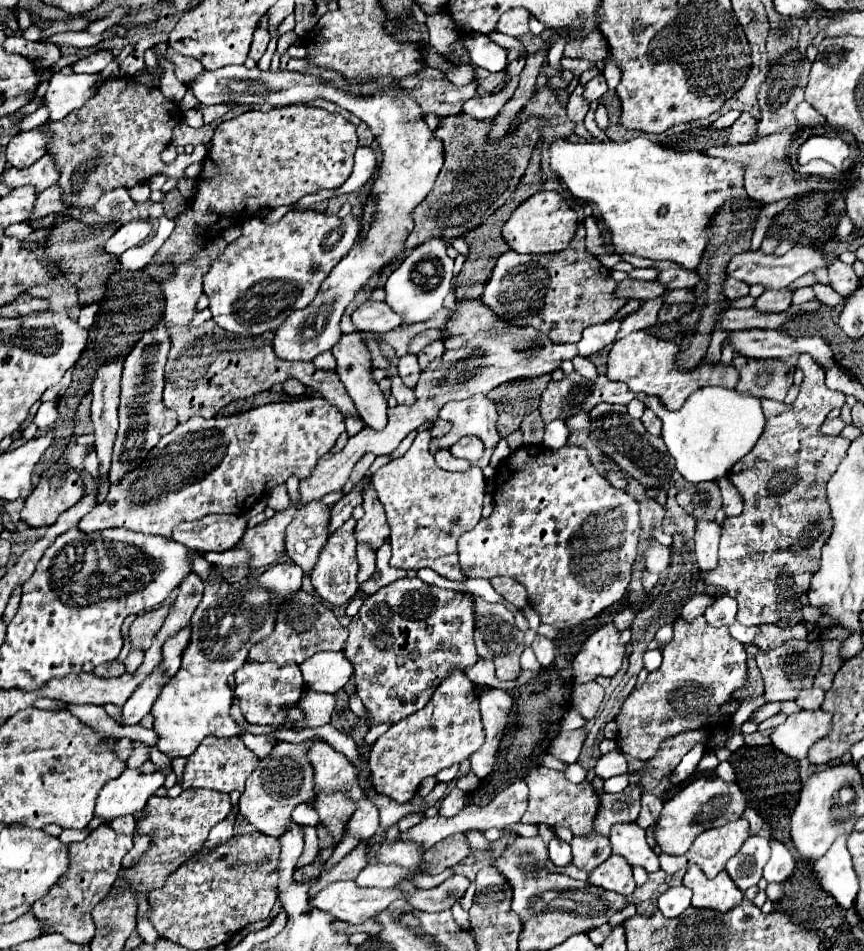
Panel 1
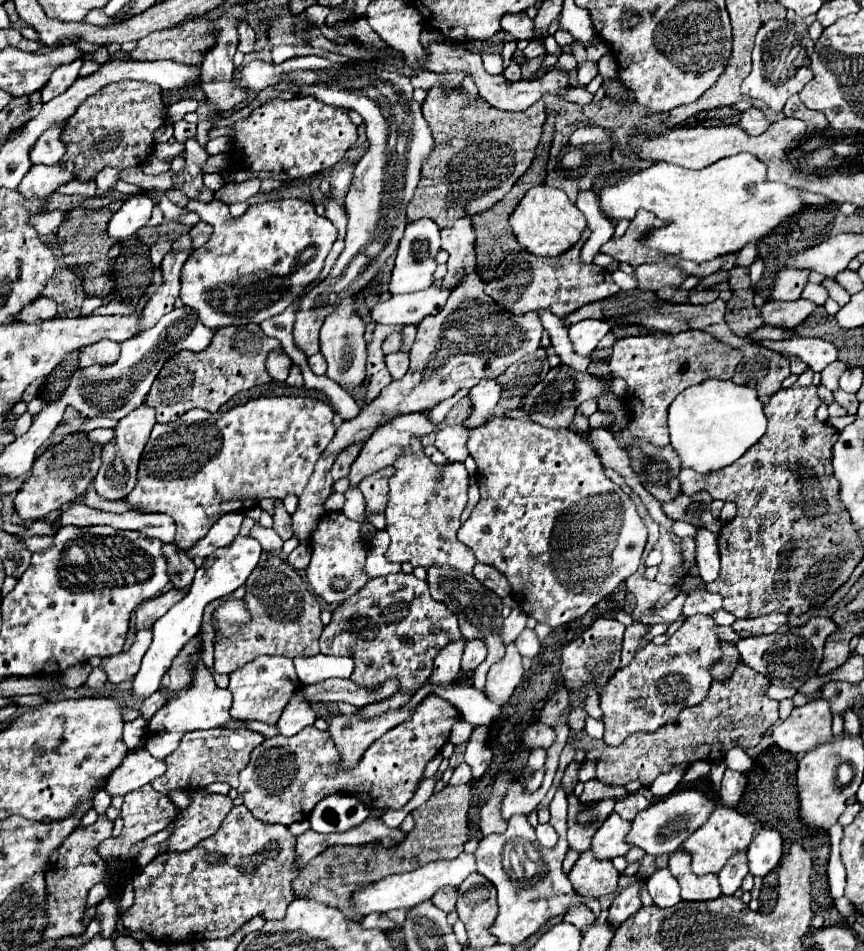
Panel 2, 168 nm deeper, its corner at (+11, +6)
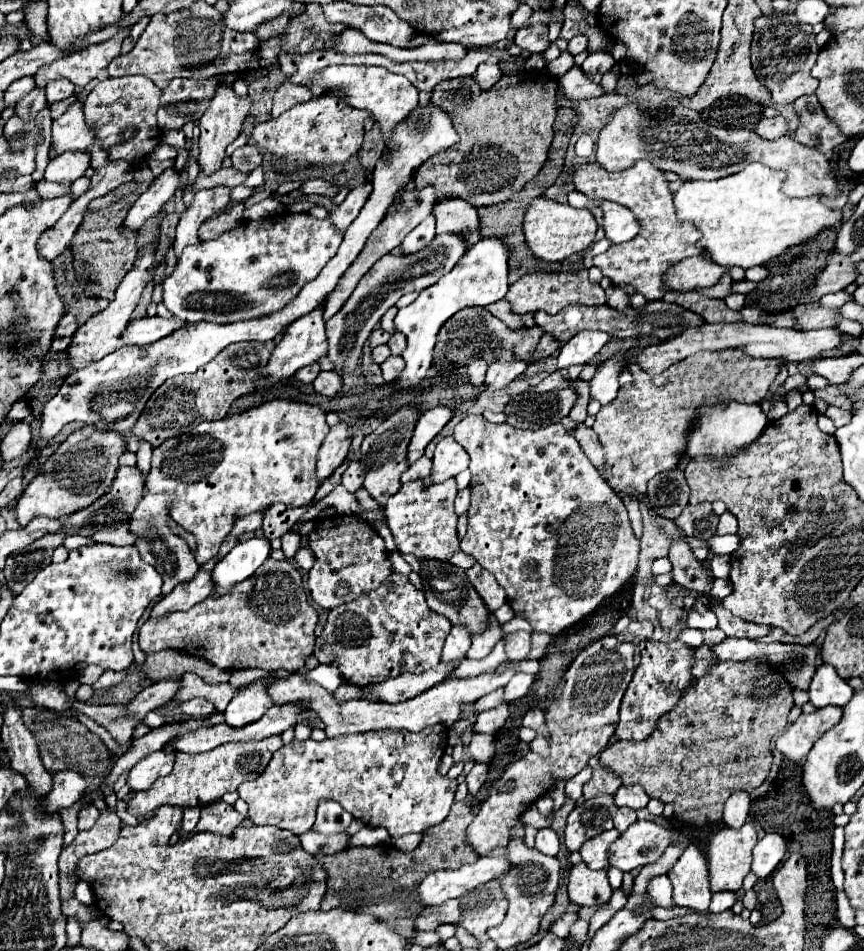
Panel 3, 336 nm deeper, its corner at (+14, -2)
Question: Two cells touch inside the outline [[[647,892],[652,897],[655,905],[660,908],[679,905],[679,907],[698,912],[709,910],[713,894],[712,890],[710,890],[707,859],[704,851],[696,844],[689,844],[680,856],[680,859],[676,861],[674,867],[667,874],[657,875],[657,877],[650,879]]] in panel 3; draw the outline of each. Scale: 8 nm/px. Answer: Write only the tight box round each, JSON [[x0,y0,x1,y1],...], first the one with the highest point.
[[667,844,710,910],[647,874,675,908]]

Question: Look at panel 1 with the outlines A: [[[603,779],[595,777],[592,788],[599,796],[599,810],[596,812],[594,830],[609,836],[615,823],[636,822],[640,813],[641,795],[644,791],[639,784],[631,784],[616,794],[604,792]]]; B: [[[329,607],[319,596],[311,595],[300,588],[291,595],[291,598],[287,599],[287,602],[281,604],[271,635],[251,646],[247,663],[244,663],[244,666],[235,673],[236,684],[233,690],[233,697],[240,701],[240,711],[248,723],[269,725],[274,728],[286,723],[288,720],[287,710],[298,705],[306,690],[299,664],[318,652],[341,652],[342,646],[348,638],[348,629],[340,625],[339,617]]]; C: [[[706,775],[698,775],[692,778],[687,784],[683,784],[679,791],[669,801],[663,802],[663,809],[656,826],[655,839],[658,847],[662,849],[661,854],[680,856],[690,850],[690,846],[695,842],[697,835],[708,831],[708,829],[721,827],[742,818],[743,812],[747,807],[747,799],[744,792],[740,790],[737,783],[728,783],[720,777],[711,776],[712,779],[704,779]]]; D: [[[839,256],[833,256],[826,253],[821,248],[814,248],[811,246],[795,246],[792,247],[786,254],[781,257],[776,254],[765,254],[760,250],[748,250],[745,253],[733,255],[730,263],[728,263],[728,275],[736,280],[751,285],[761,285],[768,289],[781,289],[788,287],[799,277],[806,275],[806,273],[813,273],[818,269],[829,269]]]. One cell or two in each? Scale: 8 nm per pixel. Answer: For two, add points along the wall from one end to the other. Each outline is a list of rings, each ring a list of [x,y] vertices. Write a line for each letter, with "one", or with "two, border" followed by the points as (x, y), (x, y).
A: one
B: two, border (247, 662), (274, 661), (283, 664), (288, 661), (295, 661), (298, 664)
C: one
D: one

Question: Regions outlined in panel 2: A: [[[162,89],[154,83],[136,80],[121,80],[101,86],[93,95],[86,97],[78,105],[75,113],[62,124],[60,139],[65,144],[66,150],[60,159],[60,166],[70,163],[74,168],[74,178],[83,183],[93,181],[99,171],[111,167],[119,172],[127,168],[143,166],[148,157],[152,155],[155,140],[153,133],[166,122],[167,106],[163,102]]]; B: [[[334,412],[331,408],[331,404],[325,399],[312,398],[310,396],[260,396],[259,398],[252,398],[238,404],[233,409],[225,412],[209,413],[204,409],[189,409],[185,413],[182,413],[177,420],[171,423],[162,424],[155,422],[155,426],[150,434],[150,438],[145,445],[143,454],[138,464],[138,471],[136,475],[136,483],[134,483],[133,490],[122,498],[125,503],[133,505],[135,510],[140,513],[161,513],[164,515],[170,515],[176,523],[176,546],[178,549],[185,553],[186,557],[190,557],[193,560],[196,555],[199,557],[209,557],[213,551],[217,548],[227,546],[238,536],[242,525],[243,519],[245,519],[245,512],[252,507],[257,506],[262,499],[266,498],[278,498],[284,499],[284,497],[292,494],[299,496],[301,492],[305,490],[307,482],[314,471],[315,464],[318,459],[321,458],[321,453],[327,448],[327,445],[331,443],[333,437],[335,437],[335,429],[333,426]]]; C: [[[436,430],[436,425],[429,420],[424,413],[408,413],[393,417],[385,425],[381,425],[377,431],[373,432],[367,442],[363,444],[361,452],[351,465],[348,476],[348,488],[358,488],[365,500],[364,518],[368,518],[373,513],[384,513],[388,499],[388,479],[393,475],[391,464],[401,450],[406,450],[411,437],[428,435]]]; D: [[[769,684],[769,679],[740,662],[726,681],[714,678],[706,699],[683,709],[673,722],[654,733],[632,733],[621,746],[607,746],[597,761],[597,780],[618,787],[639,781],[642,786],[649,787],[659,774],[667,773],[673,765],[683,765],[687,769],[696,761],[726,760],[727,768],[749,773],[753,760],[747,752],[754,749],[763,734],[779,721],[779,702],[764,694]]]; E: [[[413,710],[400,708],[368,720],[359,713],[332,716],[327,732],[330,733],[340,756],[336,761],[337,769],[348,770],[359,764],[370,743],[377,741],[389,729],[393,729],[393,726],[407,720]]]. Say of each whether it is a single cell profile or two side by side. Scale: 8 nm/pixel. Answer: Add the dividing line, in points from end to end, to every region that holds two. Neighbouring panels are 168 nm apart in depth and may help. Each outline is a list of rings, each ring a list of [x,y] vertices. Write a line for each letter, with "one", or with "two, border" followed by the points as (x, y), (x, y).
A: one
B: two, border (244, 513), (242, 511), (233, 511), (223, 514), (201, 538), (182, 550)
C: two, border (390, 466), (384, 466), (367, 474), (358, 483), (358, 487)
D: two, border (747, 751), (741, 746), (735, 745), (724, 755), (725, 759)
E: one

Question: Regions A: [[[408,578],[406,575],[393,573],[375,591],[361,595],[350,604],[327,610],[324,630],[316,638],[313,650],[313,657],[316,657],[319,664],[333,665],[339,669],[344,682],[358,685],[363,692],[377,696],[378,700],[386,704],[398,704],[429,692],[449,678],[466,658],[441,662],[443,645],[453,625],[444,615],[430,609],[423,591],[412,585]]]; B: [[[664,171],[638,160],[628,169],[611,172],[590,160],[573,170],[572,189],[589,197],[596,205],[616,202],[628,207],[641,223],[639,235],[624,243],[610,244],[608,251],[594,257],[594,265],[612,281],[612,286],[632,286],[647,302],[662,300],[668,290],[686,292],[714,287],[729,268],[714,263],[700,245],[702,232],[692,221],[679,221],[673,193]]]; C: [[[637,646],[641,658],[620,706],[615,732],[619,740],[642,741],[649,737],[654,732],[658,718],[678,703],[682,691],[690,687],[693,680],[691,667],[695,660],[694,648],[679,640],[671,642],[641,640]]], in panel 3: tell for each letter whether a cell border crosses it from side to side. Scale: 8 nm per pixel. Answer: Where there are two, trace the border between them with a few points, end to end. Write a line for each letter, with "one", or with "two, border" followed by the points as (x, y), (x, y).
A: two, border (441, 662), (419, 673), (404, 672), (377, 683), (367, 684), (362, 689)
B: two, border (702, 252), (680, 260), (668, 270), (664, 276), (664, 282), (669, 289)
C: one

